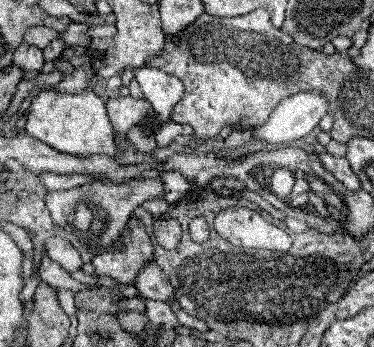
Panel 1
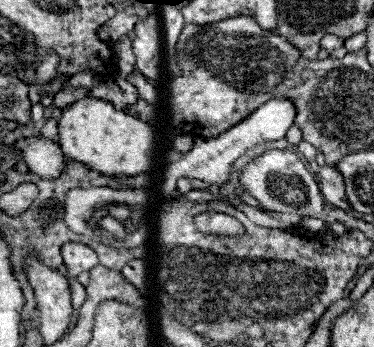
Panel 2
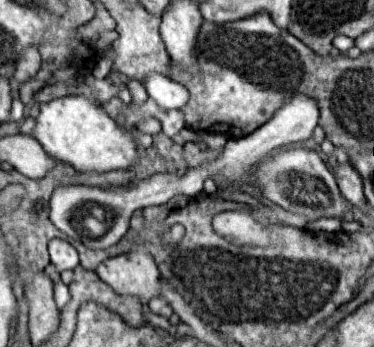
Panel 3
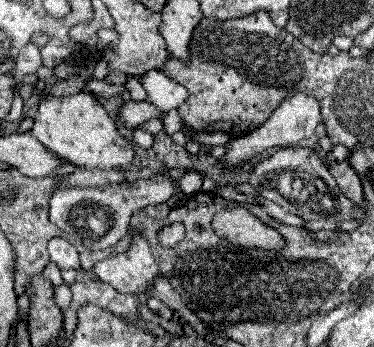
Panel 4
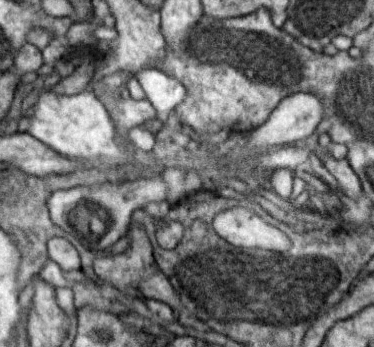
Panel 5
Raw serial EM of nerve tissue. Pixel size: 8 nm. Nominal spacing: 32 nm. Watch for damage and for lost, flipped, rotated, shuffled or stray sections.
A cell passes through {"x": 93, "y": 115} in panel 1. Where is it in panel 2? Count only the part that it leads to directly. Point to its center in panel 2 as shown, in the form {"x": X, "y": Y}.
{"x": 114, "y": 141}

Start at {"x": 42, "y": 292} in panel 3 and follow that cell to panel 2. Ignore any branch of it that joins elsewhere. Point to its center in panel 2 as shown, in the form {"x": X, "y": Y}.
{"x": 51, "y": 289}

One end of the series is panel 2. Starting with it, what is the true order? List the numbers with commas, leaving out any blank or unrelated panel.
2, 3, 4, 5, 1

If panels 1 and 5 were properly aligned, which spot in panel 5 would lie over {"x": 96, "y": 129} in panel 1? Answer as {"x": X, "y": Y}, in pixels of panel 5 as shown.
{"x": 96, "y": 129}

